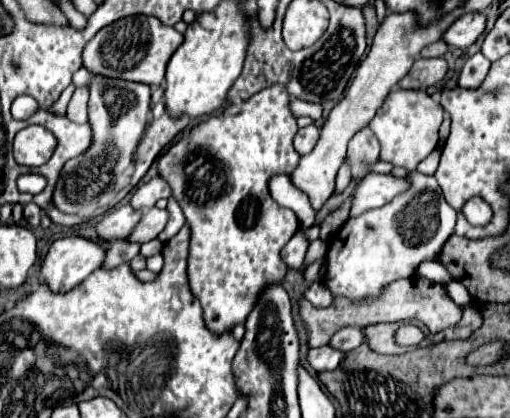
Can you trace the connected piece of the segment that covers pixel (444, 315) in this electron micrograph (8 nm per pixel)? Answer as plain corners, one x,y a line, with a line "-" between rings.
411,277
389,283
387,291
383,291
379,299
363,299
363,303
359,305
351,303
351,299
335,297
335,301
327,309
315,309
307,299
299,299
299,317
307,327
307,345
321,347
329,343
333,333
337,333
347,325
363,329
367,325
385,323
385,321
407,321
411,317
423,321
431,333
437,333
447,327
455,327
455,323
461,319
461,309
445,295
441,283
425,281
423,277

